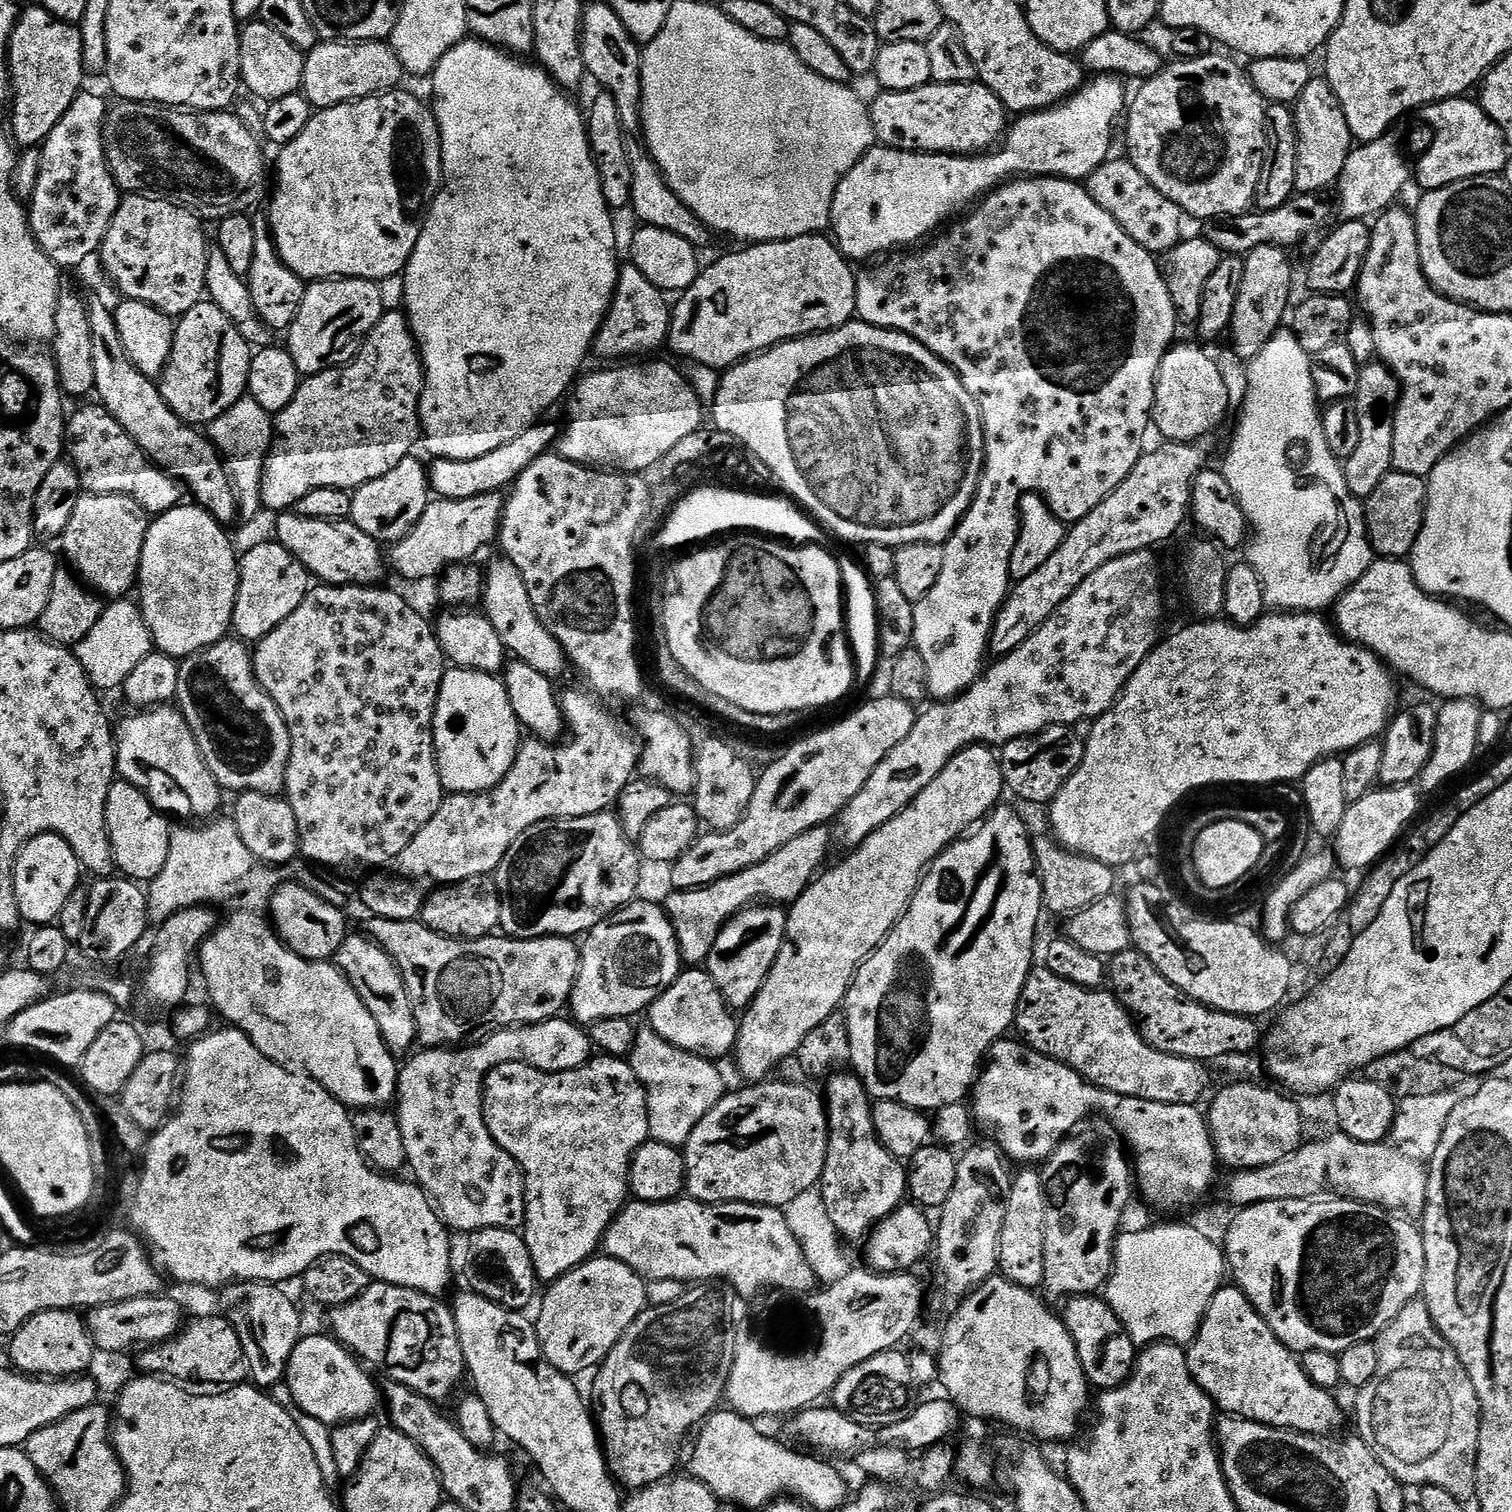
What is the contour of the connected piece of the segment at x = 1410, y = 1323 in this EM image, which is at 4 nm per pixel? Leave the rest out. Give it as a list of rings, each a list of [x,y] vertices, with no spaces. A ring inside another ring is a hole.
[[[1423,1299],[1411,1300],[1398,1318],[1390,1322],[1374,1341],[1378,1350],[1378,1374],[1356,1396],[1356,1428],[1359,1439],[1394,1474],[1401,1485],[1442,1486],[1462,1502],[1476,1495],[1476,1459],[1480,1433],[1480,1403],[1474,1394],[1474,1382],[1462,1366],[1458,1354],[1442,1338],[1430,1318]]]

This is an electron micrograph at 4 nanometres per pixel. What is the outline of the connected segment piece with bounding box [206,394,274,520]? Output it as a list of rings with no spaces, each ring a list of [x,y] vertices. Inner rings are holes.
[[[246,394],[241,400],[234,402],[234,406],[226,410],[226,414],[214,418],[214,422],[207,425],[206,435],[221,457],[229,461],[240,460],[240,472],[244,475],[244,480],[237,479],[234,484],[237,495],[236,506],[243,519],[244,516],[248,520],[254,519],[259,512],[262,512],[260,503],[262,474],[274,439],[273,413],[262,410],[262,406],[258,406],[258,402],[254,402],[254,398]]]

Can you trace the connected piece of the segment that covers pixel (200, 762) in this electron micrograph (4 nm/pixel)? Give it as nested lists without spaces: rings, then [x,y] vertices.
[[[157,706],[132,715],[136,716],[126,717],[121,724],[118,724],[114,732],[116,737],[117,773],[123,779],[131,781],[134,786],[142,789],[151,800],[152,805],[161,810],[167,809],[167,804],[172,804],[176,800],[175,794],[168,792],[168,784],[164,781],[165,776],[170,783],[177,784],[180,787],[180,792],[188,799],[188,808],[194,815],[204,816],[200,818],[215,817],[219,813],[216,811],[220,808],[222,789],[220,783],[214,778],[214,774],[210,774],[210,770],[198,750],[198,742],[186,722],[184,713],[176,706]]]

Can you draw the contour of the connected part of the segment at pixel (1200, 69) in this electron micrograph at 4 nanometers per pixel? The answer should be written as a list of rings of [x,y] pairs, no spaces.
[[[1211,54],[1208,56],[1194,57],[1192,59],[1177,59],[1172,64],[1169,63],[1156,76],[1143,81],[1136,92],[1136,97],[1131,97],[1130,107],[1126,112],[1128,120],[1128,152],[1127,159],[1132,161],[1133,166],[1154,186],[1154,190],[1162,190],[1170,202],[1174,202],[1189,217],[1197,216],[1200,222],[1207,222],[1225,216],[1241,216],[1243,212],[1249,211],[1253,207],[1256,191],[1258,190],[1258,178],[1262,178],[1262,166],[1264,165],[1264,152],[1268,148],[1268,135],[1266,134],[1266,101],[1263,96],[1259,96],[1256,87],[1252,84],[1252,79],[1248,77],[1247,71],[1243,67],[1239,68],[1232,60],[1227,60],[1224,56]]]

